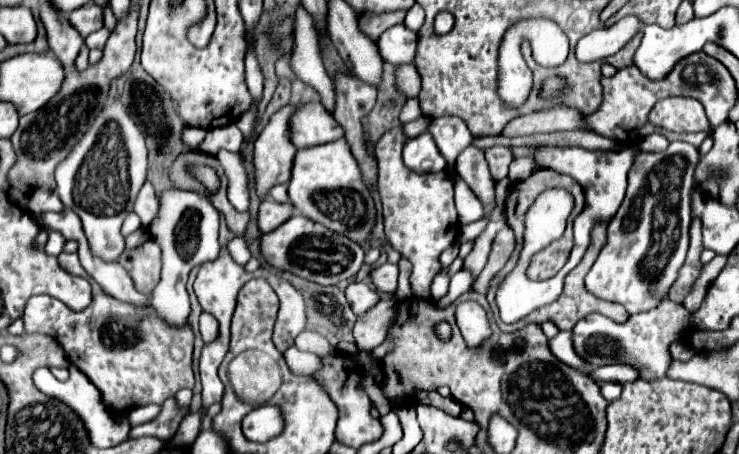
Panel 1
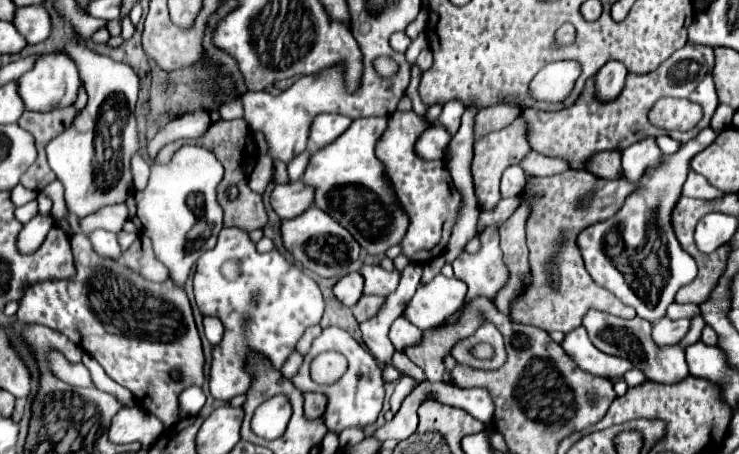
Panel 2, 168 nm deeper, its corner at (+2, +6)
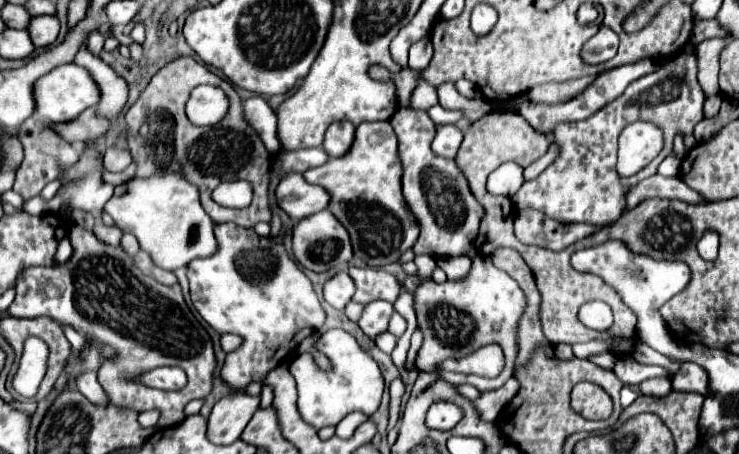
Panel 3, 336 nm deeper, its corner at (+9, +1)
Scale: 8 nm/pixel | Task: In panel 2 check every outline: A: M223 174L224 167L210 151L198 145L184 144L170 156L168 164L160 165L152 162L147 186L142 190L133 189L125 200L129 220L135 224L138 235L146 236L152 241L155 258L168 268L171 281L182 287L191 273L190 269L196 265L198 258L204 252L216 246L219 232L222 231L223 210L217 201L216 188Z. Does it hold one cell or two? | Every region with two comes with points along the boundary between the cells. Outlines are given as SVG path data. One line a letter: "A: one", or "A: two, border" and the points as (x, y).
A: one

